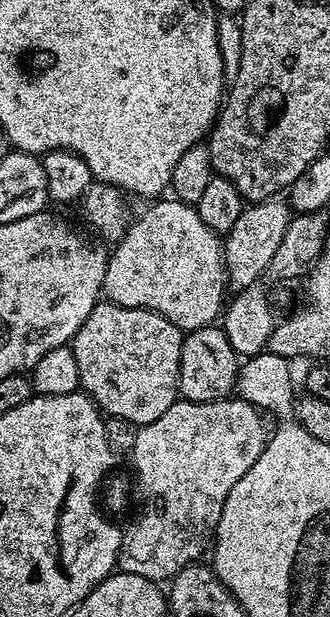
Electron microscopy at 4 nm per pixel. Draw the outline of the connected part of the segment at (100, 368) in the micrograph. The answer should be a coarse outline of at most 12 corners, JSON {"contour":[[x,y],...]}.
{"contour":[[105,299],[72,342],[107,418],[156,423],[180,397],[183,330]]}

